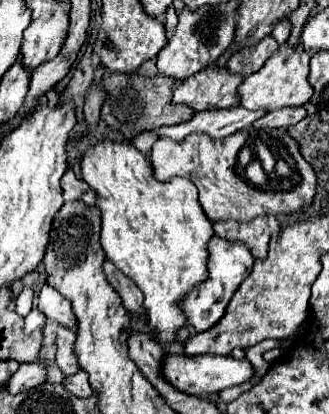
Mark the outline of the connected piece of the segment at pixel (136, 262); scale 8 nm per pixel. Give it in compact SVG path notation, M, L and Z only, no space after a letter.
M101 141L91 145L81 159L81 179L95 189L95 205L101 211L101 247L107 253L107 259L113 261L145 295L145 307L149 311L149 325L157 329L159 337L165 343L175 341L175 331L183 327L183 315L175 307L175 299L189 291L195 283L203 281L207 275L207 243L213 237L213 227L203 215L203 209L197 201L195 185L185 177L173 177L169 181L157 181L149 159L129 141Z

